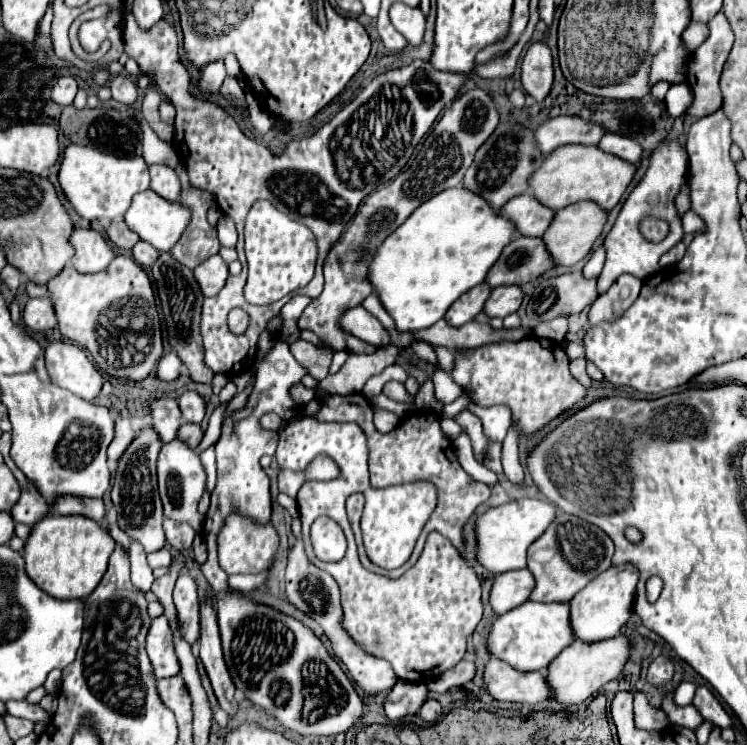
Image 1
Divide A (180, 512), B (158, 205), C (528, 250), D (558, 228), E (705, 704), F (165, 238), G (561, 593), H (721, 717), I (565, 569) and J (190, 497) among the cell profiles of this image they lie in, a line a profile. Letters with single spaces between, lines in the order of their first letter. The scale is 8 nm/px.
A J
B F
C
D
E H
G I

